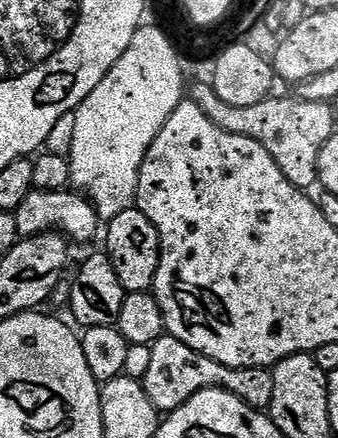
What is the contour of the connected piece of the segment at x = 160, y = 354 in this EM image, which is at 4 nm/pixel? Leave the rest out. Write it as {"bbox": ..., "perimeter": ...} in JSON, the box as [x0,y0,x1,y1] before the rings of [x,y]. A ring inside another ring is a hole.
{"bbox":[142,334,273,414],"perimeter":[[[164,334],[155,344],[150,345],[152,359],[148,362],[148,374],[144,374],[142,385],[148,398],[158,407],[159,413],[169,414],[174,412],[192,394],[209,388],[223,388],[236,394],[248,406],[259,410],[269,409],[272,402],[273,371],[264,368],[233,368],[224,366],[196,350],[192,346],[184,346],[172,335]]]}

